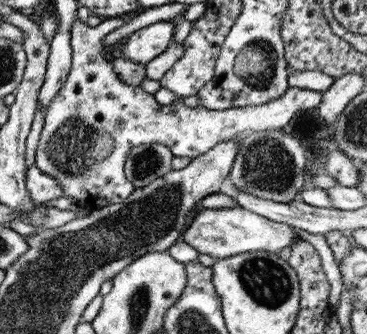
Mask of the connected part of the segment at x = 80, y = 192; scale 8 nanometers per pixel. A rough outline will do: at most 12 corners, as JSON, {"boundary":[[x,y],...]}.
{"boundary":[[77,17],[33,166],[86,213],[135,189],[132,147],[193,159],[241,132],[287,129],[321,92],[259,107],[160,105],[112,70]]}

